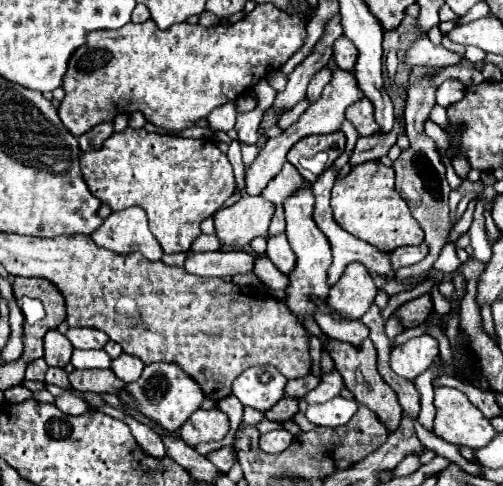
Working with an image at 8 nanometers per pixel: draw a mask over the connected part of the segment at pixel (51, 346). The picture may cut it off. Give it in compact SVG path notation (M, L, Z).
M50 330L44 336L44 360L46 360L48 366L64 368L70 362L72 350L74 348L68 342L68 338L64 334L60 334L58 330Z

